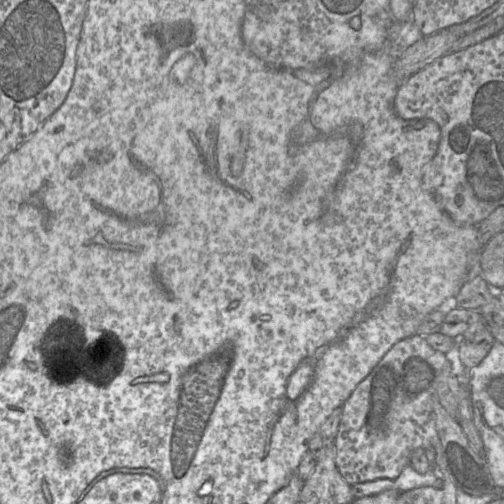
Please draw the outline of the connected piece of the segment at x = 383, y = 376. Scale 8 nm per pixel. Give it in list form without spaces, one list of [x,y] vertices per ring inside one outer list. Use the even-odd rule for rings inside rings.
[[[410,336],[395,343],[373,370],[356,386],[342,405],[342,415],[334,440],[335,463],[343,479],[350,485],[380,478],[395,480],[409,464],[410,455],[418,448],[437,447],[433,403],[448,362],[446,355],[433,349],[423,336]]]

